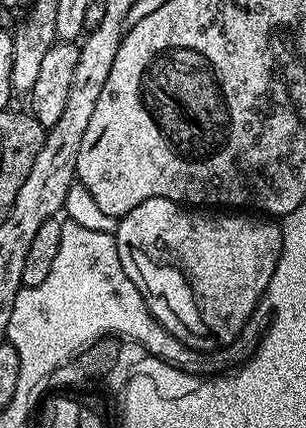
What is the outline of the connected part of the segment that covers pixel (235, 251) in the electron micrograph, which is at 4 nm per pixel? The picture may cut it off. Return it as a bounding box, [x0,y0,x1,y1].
[114,197,282,349]

